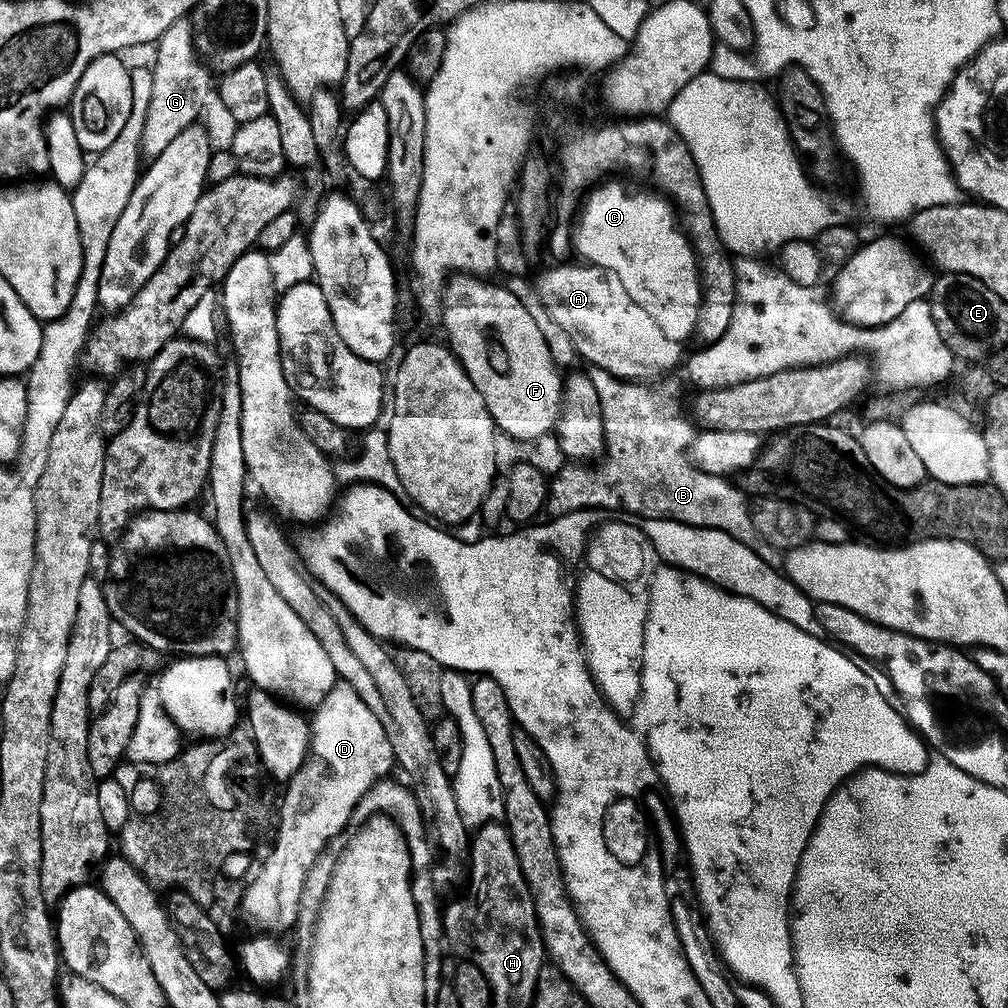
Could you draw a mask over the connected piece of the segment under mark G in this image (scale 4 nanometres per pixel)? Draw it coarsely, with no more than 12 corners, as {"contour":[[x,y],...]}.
{"contour":[[177,20],[155,45],[141,153],[193,127],[213,95],[194,29]]}

